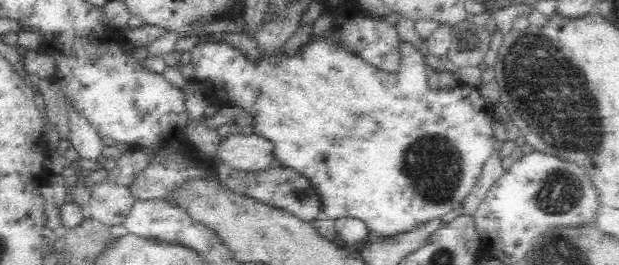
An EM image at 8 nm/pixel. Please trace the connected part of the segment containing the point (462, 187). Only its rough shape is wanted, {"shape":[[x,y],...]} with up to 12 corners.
{"shape":[[338,28],[192,49],[327,219],[394,235],[458,207],[490,102],[384,70]]}

